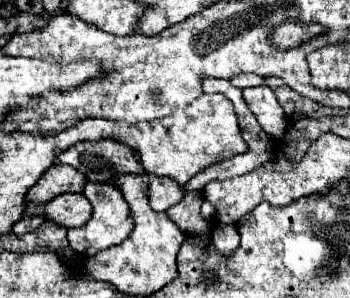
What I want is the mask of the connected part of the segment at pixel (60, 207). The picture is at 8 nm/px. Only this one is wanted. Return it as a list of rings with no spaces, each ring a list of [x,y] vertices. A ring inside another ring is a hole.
[[[64,193],[46,205],[46,217],[68,229],[88,223],[90,215],[92,205],[82,193]]]

